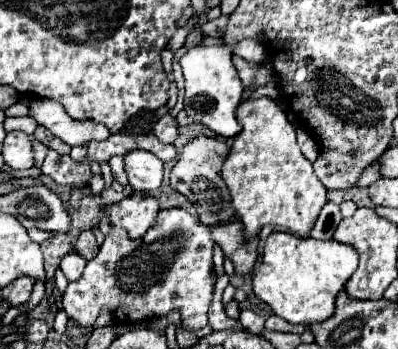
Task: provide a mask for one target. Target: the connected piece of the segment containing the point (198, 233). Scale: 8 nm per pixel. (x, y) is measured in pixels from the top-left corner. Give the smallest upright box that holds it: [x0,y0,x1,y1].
[63,208,217,330]

